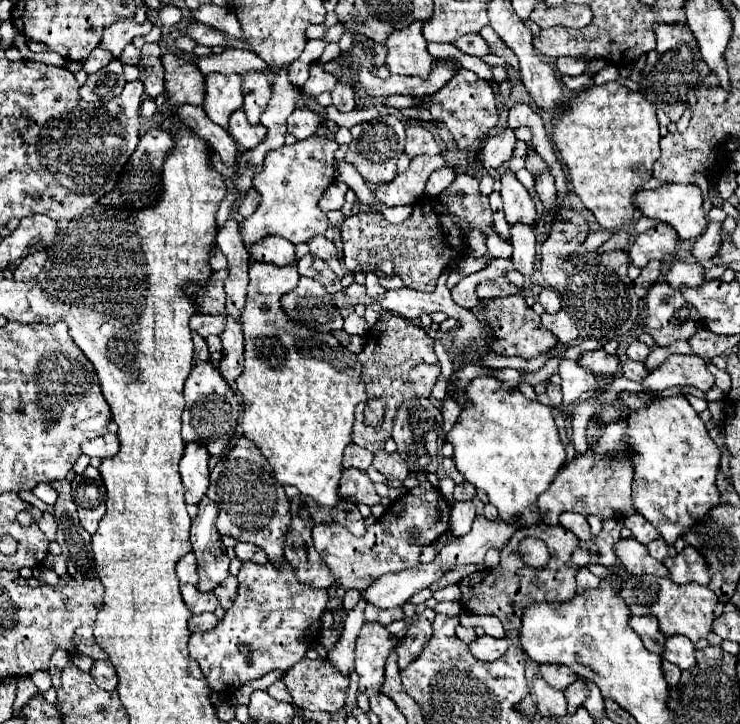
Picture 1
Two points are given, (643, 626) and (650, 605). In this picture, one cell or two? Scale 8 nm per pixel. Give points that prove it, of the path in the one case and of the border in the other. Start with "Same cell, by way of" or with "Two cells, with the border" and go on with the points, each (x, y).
Two cells, with the border (630, 616), (653, 616), (654, 618), (657, 618), (659, 629), (666, 638)

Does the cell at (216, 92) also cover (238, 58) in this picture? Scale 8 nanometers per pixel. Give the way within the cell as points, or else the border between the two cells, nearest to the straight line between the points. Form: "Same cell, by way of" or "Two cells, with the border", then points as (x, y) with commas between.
Two cells, with the border (206, 76), (208, 74), (212, 74), (212, 72), (217, 72), (218, 74), (223, 75), (239, 74), (243, 76)

